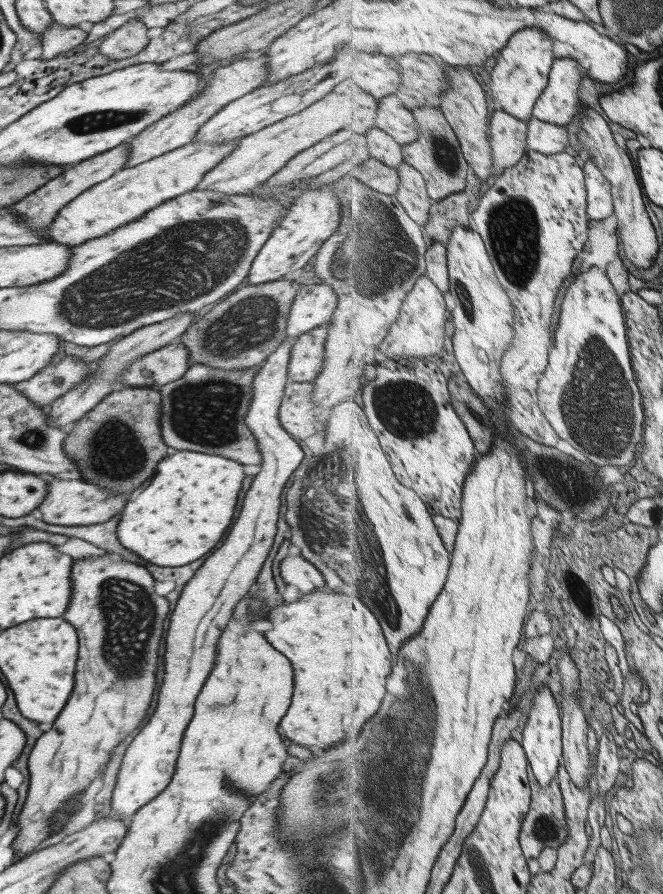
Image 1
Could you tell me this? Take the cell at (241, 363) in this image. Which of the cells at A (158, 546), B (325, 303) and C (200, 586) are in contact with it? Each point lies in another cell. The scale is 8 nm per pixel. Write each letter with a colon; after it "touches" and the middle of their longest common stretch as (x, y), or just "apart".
A: apart
B: touches (288, 309)
C: touches (272, 349)

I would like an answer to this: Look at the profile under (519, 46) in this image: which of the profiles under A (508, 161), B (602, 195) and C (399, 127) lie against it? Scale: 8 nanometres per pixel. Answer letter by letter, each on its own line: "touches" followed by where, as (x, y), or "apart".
A: touches (512, 114)
B: apart
C: apart

